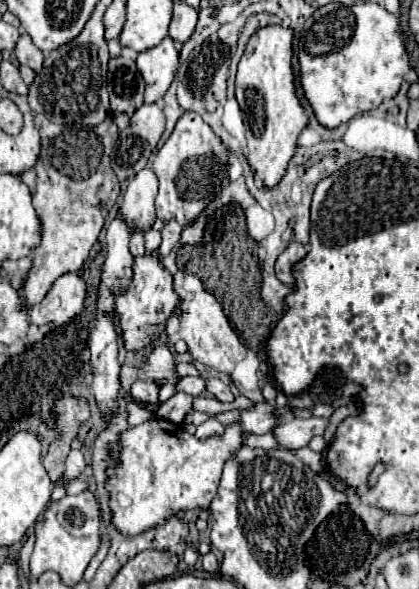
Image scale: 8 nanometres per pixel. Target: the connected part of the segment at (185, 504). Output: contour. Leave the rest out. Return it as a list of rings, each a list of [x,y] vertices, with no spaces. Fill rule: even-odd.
[[[261,403],[253,409],[241,411],[241,423],[225,427],[221,437],[211,437],[209,441],[199,441],[181,425],[159,417],[129,427],[119,435],[119,449],[109,453],[115,465],[105,469],[113,527],[123,535],[133,537],[165,523],[179,511],[195,507],[209,509],[217,493],[223,463],[243,445],[243,433],[253,431],[263,435],[277,423],[281,421],[273,417],[273,407],[269,403]]]

